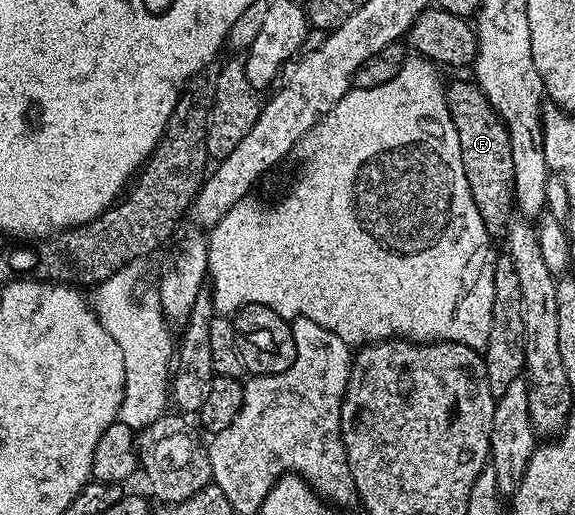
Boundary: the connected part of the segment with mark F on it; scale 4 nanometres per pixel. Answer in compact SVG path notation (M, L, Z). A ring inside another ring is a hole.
M458 79L446 87L446 104L452 117L452 125L456 125L456 133L460 137L460 161L464 161L464 177L468 177L468 189L472 189L472 197L476 201L476 209L480 209L480 217L491 237L502 237L506 233L506 224L512 218L512 198L514 194L514 166L512 165L512 145L508 137L506 123L492 109L488 97L478 88L477 83Z

